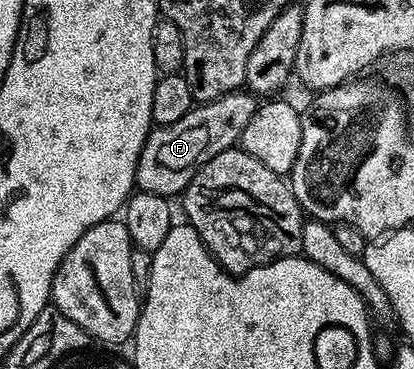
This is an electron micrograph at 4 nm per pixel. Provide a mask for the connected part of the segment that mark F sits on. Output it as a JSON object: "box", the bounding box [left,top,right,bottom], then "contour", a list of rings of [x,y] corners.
{"box":[136,90,258,197],"contour":[[[237,90],[209,104],[193,106],[186,118],[178,118],[178,122],[153,127],[138,158],[136,188],[159,196],[179,197],[201,166],[239,141],[242,130],[246,130],[246,122],[254,118],[257,107],[258,100],[253,93]]]}

